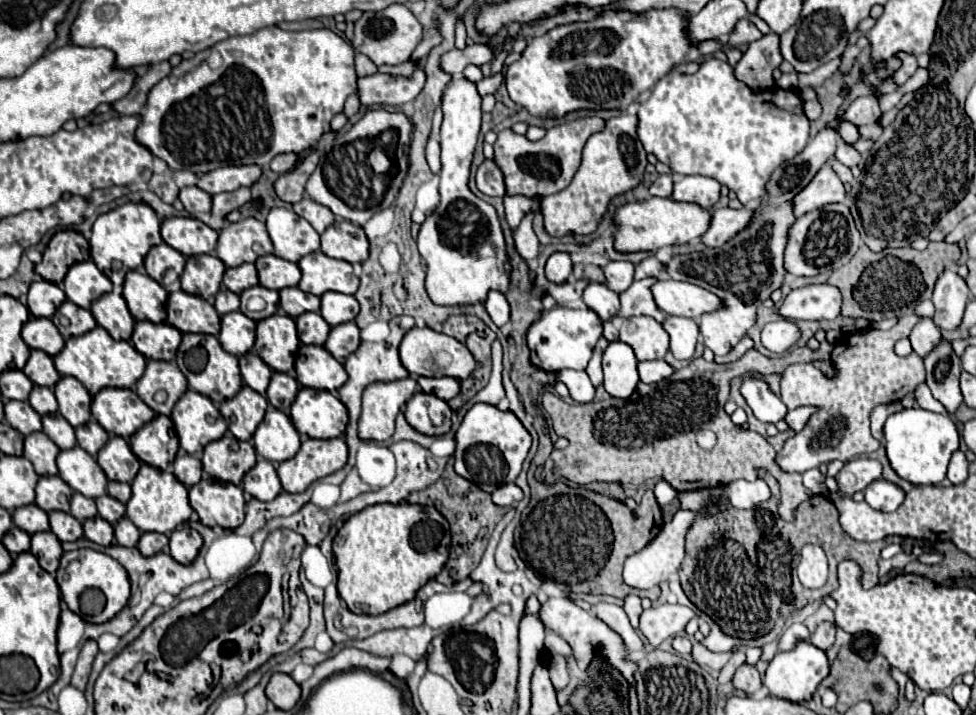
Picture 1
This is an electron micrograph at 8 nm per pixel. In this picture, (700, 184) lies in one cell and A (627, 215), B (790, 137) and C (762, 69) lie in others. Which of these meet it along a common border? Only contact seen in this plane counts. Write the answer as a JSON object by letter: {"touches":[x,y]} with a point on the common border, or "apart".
{"A":{"touches":[691,202]},"B":{"touches":[703,175]},"C":"apart"}

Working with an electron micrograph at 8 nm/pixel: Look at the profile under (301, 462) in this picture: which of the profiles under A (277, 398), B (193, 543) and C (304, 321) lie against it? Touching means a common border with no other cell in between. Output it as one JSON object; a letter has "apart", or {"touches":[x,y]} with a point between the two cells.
{"A":"apart","B":"apart","C":"apart"}

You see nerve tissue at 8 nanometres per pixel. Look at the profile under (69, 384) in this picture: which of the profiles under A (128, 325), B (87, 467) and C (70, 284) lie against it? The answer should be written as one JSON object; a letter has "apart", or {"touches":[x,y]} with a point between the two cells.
{"A":"apart","B":"apart","C":"apart"}

